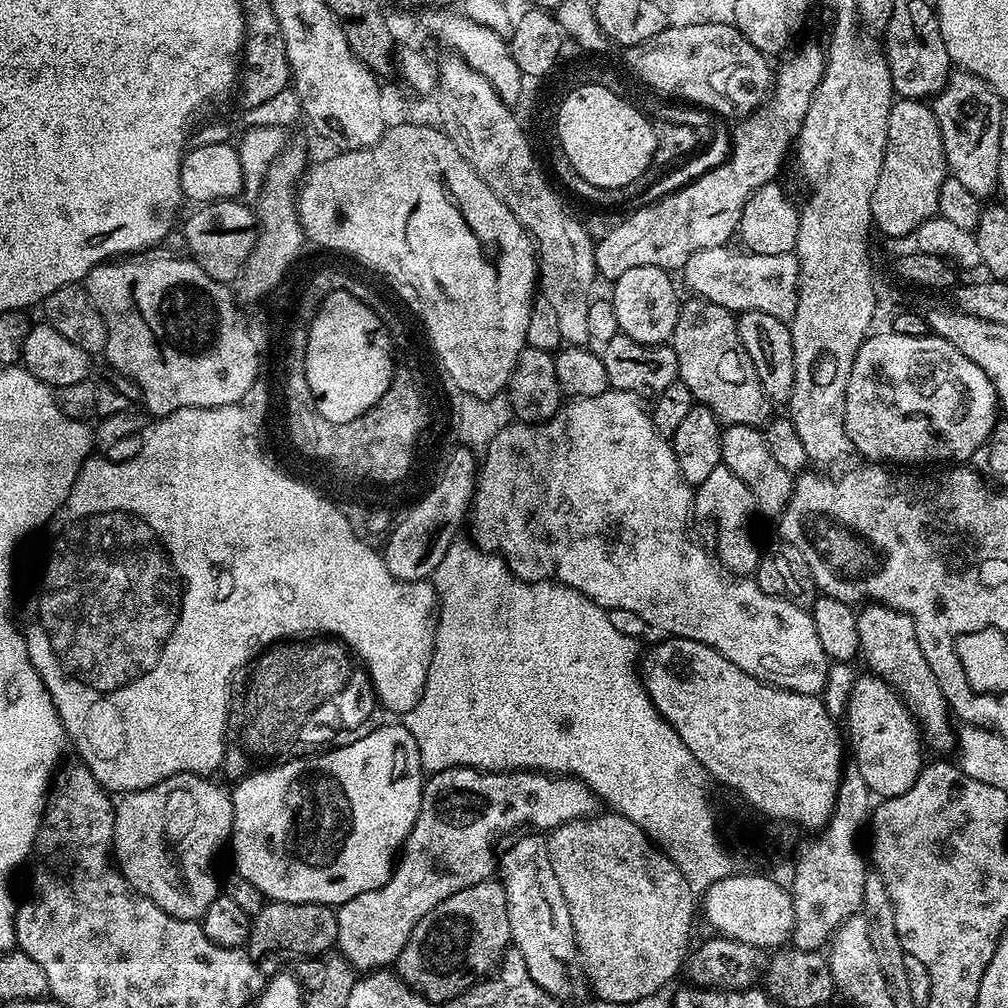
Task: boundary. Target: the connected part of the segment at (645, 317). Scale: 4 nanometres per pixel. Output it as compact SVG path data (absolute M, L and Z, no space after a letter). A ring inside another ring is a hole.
M634 266L626 274L615 277L610 293L614 312L618 314L621 333L634 342L643 344L668 344L674 334L674 326L680 318L682 296L676 293L669 269L658 266Z

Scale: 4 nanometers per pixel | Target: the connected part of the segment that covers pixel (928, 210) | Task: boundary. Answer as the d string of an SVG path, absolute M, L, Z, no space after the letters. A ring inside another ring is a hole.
M897 99L893 103L888 119L888 137L884 147L882 174L878 178L876 193L872 199L872 223L888 236L911 237L921 224L932 219L938 212L938 194L942 190L942 182L950 175L948 163L944 157L942 134L931 107L922 100Z

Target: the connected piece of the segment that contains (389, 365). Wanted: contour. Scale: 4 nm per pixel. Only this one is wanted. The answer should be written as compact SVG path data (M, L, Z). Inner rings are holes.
M334 292L322 301L317 316L309 328L308 348L305 350L306 378L312 391L314 406L334 424L348 423L360 415L366 414L386 394L391 384L394 369L394 353L391 338L376 316L376 310L367 303L359 301L350 293Z

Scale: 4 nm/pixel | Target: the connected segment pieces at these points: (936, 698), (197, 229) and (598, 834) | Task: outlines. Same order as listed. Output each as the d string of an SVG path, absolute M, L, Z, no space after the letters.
M868 602L857 611L856 621L860 656L868 663L867 671L871 675L881 676L904 699L904 705L915 718L927 747L929 744L936 752L951 753L957 737L954 728L952 732L954 720L942 694L942 686L938 686L938 678L934 678L934 670L930 662L926 662L926 654L922 654L916 623L912 621L911 616L907 612L887 608L885 604Z
M233 198L197 207L195 211L196 213L182 224L186 240L189 242L189 257L195 260L203 272L210 274L210 278L232 282L235 276L237 279L243 273L248 255L256 245L255 231L251 227L244 228L248 223L250 225L253 223L253 209L245 206L239 199Z
M611 810L605 811L605 813L605 816L597 814L582 820L571 820L569 824L564 824L561 828L551 829L546 843L550 854L550 866L554 866L554 874L558 877L558 886L562 886L562 894L566 898L566 906L570 910L570 922L574 926L576 935L576 951L586 977L586 983L594 996L596 992L598 999L605 1000L608 1004L626 1006L630 1002L638 1002L638 998L646 998L650 994L669 987L673 983L671 980L679 972L681 975L690 956L688 943L692 940L692 919L698 916L698 896L686 882L682 870L678 870L678 866L673 860L665 852L661 852L638 825L630 822L625 816L617 816Z

